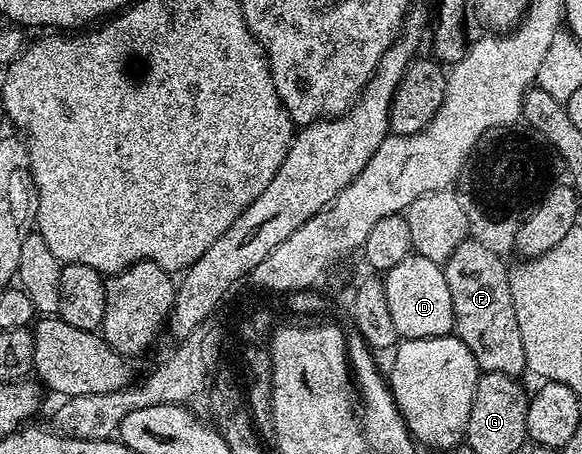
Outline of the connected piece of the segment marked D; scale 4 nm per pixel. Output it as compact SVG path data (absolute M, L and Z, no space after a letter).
M412 253L400 261L400 265L385 272L384 282L388 293L388 310L392 312L392 322L402 339L432 340L453 332L452 293L448 293L443 264Z

